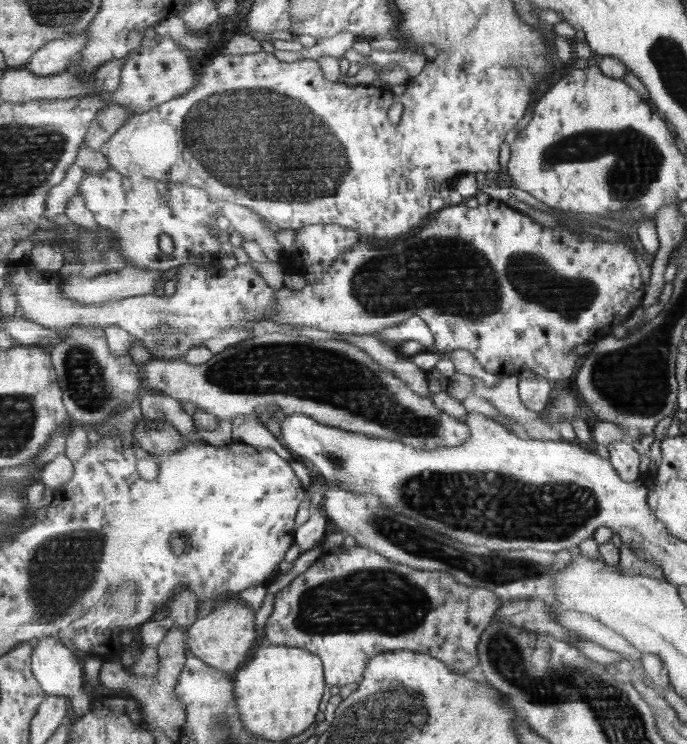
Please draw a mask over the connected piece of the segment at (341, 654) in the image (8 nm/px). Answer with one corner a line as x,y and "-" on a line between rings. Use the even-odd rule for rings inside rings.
358,545
354,549
342,549
339,553
330,553
321,556
309,570
297,576
292,583
281,589
275,596
275,612
269,617
269,621
265,624
265,637
275,646
291,646
303,648
312,651
324,662
324,673
326,683
331,686
345,688
352,683
360,683
363,680
369,661
378,654
396,651
399,649
409,649
411,651
431,654
435,658
441,659
447,666
452,667
453,671
460,673
469,672
471,668
475,668
480,664
480,642
482,634
488,629
488,626
495,621
495,616
499,612
503,601
493,591
484,589
479,586
471,586
463,582
459,582
451,573
441,571
423,571
415,567
401,565
392,562
385,555
380,555
377,551
366,548
364,545

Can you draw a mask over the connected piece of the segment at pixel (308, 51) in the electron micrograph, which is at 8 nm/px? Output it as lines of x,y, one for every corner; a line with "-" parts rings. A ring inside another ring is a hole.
345,32
331,38
321,38
315,45
300,51
275,50
273,53
282,61
292,63
297,60
319,60
323,56
343,58
358,40
353,33

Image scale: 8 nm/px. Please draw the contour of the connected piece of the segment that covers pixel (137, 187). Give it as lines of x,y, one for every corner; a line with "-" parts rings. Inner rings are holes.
110,166
104,173
87,174
80,184
79,194
84,198
86,208
94,215
94,220
113,233
113,237
118,240
116,244
120,246
120,253
124,254
128,264
132,264
133,267
165,272
175,266
193,263
204,255
220,255
227,249
218,236
215,236
215,230
211,230
211,222
215,220
211,214
213,204
210,194
202,187
191,186
189,183
163,182
154,178
126,178
-
161,234
169,235
173,240
174,251
171,255
165,254
159,248

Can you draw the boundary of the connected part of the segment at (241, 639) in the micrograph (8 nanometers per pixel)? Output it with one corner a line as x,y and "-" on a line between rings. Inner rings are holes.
242,601
220,602
211,614
198,618
190,626
186,640
188,650
217,670
233,672
240,669
251,659
250,652
257,640
255,611

